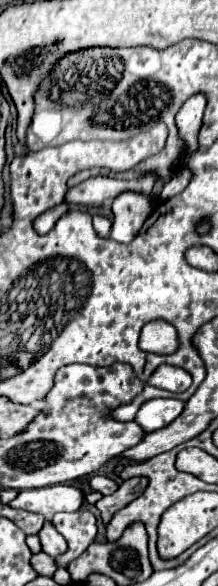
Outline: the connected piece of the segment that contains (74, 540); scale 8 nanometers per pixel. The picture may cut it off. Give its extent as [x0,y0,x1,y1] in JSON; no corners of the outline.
[50,511,96,567]

